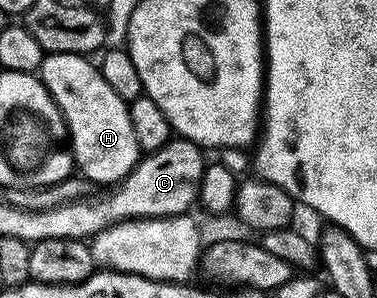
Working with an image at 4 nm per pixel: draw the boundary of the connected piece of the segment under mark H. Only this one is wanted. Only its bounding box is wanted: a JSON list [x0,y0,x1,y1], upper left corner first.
[40,52,140,186]

